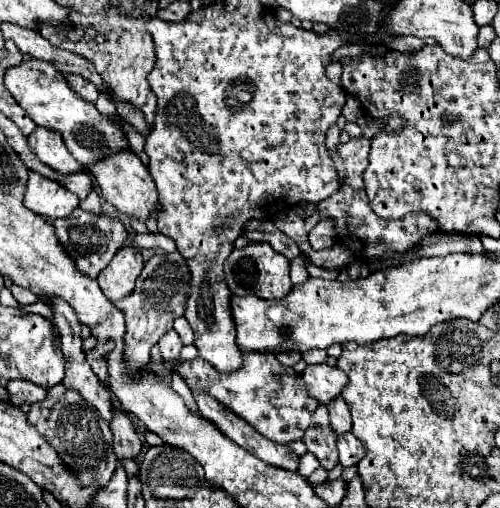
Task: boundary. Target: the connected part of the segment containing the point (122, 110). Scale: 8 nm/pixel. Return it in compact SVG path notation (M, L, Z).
M116 100L114 104L116 104L116 112L118 112L128 124L132 124L142 136L146 136L146 134L150 132L148 122L144 120L144 114L142 114L140 110L136 110L134 104L128 104L128 102L122 102L122 100Z

